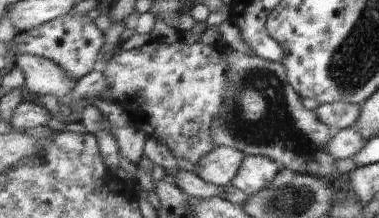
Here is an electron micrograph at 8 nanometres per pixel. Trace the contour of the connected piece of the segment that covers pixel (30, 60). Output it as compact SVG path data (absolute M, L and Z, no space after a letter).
M21 55L18 65L25 71L30 92L62 99L71 94L77 80L71 78L56 62L35 55Z

